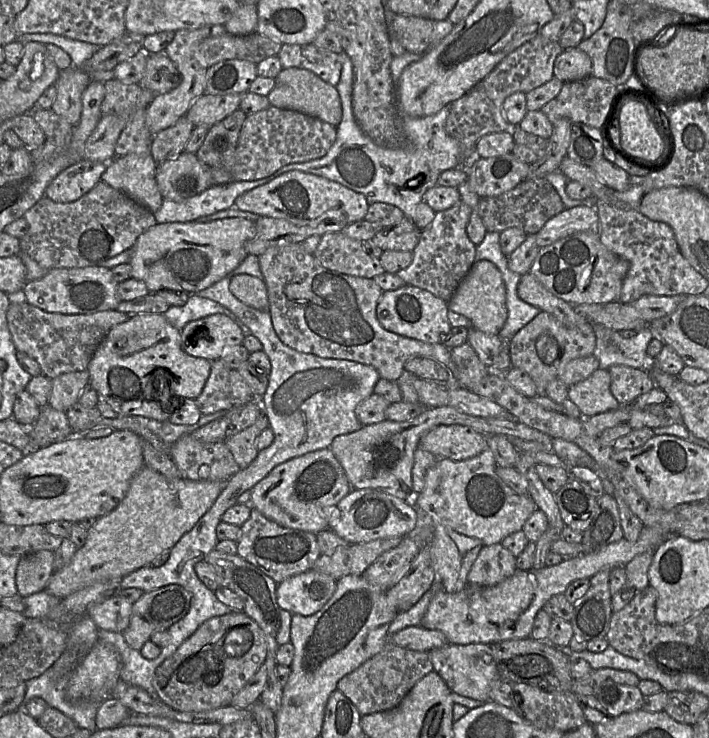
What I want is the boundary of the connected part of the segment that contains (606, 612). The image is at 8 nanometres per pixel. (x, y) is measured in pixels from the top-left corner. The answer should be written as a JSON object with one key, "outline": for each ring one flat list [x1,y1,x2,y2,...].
{"outline":[[604,569,592,576,586,594,573,604,573,616,569,621,574,636,580,641,605,639,613,610,609,576,612,569]]}

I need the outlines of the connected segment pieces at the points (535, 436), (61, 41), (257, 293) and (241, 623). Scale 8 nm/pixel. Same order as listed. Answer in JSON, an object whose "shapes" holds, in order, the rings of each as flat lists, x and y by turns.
{"shapes":[[[444,406,426,408,420,415,409,421,384,420,376,424,365,425,355,432,335,437,330,449,343,468,352,489,374,489,406,502,406,499,414,493,412,488,414,452,419,447,422,436,440,425,462,425,484,436,517,437,545,447,550,447,553,441,547,434,530,428,516,419,475,417]],[[33,33,22,34,17,36,17,41,26,43,28,41,36,41,44,45,53,44,63,49,72,59,72,64,75,67,82,66,89,60,101,46,73,40,64,36,51,33]],[[238,274,229,283,230,292,242,303,261,311,269,311,267,287,263,279]],[[231,612,205,621,156,670,153,687,160,701,180,712,203,712,231,705,233,697,245,687,266,660,263,629,244,612]]]}

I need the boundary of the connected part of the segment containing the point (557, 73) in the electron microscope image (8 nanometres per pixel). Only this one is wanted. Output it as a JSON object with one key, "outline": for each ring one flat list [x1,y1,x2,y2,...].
{"outline":[[578,48,565,49,555,59,553,75,564,83,582,80,592,75,592,60]]}

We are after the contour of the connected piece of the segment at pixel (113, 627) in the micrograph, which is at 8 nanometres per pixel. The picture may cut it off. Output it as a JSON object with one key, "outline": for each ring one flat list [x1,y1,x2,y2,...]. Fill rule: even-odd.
{"outline":[[117,595,93,606,89,616,99,630,123,633,130,624,132,612,133,603]]}

